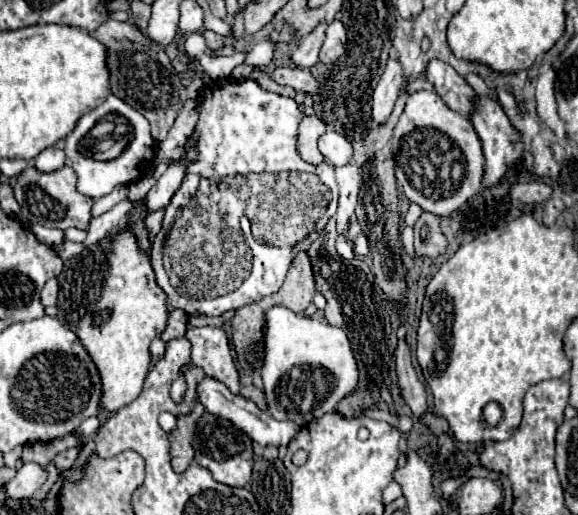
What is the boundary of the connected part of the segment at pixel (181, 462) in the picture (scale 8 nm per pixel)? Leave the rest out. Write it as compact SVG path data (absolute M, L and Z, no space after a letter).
M194 401L194 407L188 415L178 415L178 423L176 429L168 433L170 439L170 465L176 473L182 473L188 463L194 457L194 449L192 449L192 437L194 437L194 425L196 419L204 413L204 405L200 405L200 401Z

